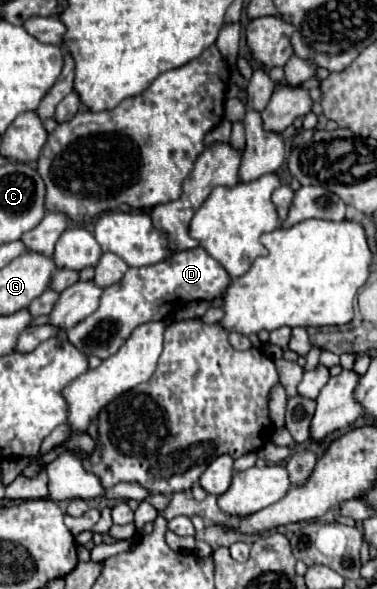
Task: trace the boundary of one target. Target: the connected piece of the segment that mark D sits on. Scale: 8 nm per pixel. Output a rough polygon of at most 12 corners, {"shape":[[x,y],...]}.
{"shape":[[200,246],[130,268],[66,332],[106,360],[136,326],[220,298],[230,276]]}

